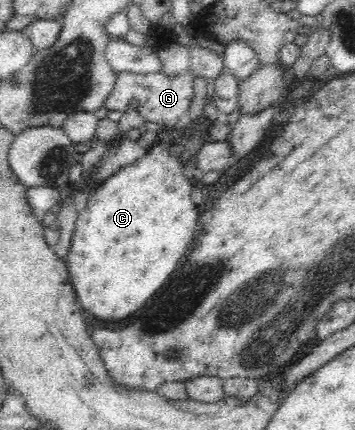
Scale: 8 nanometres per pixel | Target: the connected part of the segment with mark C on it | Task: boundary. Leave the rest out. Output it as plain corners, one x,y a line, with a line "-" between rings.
157,138
149,140
150,147
141,158
120,168
100,182
96,191
89,192
88,202
74,222
72,243
67,255
69,280
86,315
93,315
99,320
117,322
137,312
137,308
141,308
145,300
151,300
153,292
157,292
157,288
169,280
195,238
199,214
198,206
191,199
195,181
183,175
185,163
181,163
179,157
167,149
167,143

